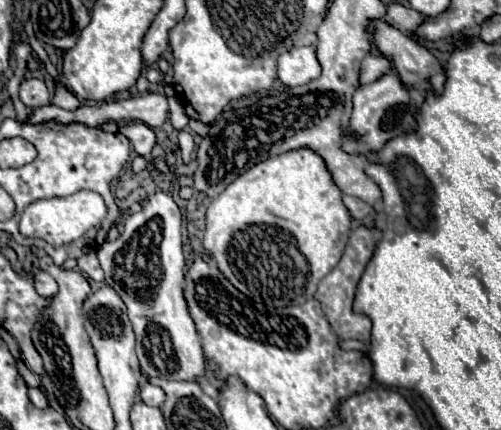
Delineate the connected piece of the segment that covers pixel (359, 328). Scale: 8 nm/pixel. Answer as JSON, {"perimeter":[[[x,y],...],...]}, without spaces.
{"perimeter":[[[356,228],[350,232],[348,236],[348,244],[346,244],[346,250],[338,262],[338,266],[322,278],[322,282],[318,284],[318,290],[314,294],[314,298],[322,304],[322,312],[326,314],[328,322],[330,322],[330,328],[334,330],[334,334],[342,340],[348,340],[348,338],[354,338],[354,340],[360,340],[364,346],[370,344],[370,328],[372,328],[372,322],[362,316],[362,314],[354,314],[352,312],[352,300],[354,300],[354,292],[356,292],[356,286],[358,286],[358,280],[368,264],[368,260],[372,258],[372,252],[374,252],[374,246],[376,242],[380,240],[380,232],[376,228]]]}

